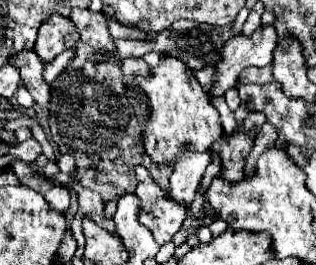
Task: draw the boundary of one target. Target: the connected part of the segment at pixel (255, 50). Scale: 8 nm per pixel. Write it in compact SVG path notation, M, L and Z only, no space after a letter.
M260 26L252 36L238 34L224 44L222 60L216 66L218 80L212 86L214 96L222 96L228 88L236 86L238 74L248 66L268 66L272 50L278 44L274 26Z

